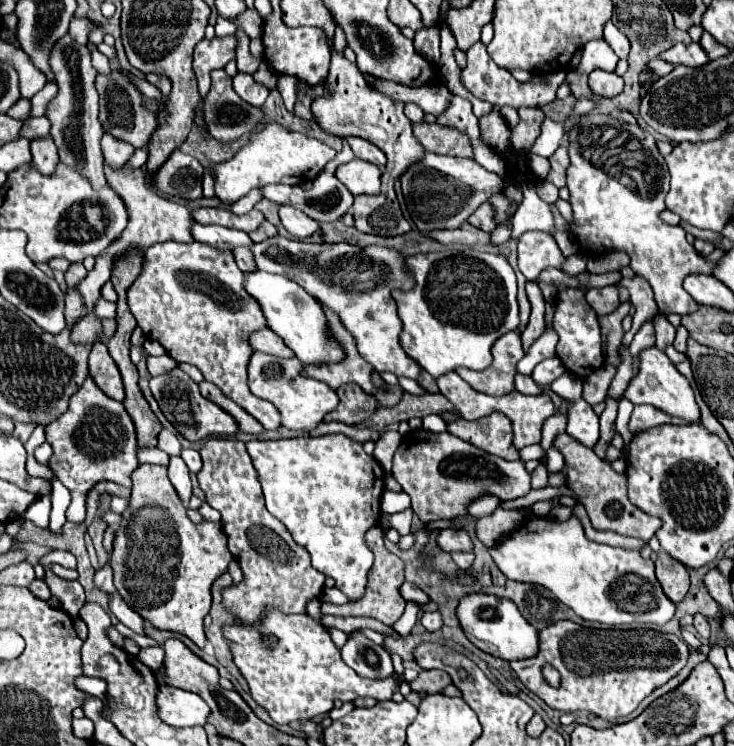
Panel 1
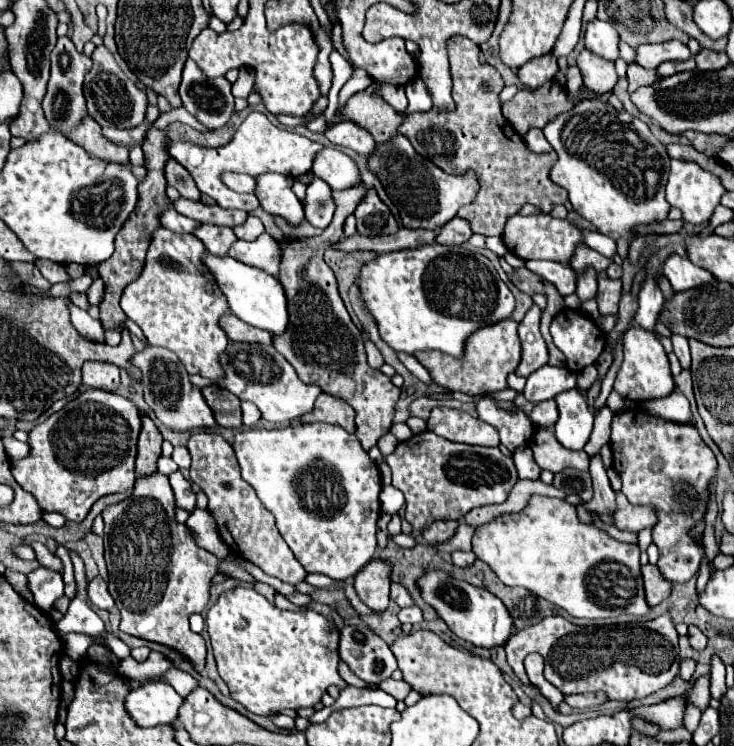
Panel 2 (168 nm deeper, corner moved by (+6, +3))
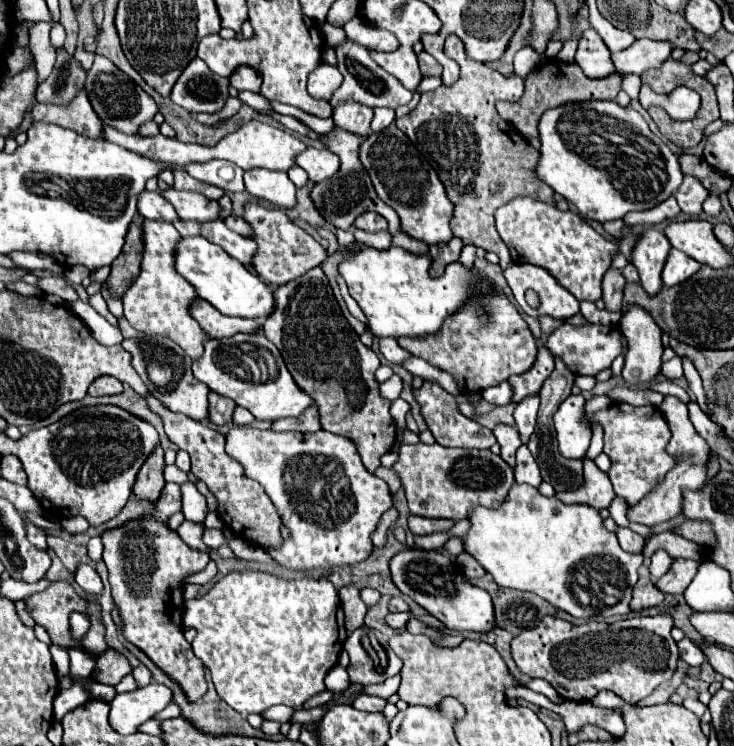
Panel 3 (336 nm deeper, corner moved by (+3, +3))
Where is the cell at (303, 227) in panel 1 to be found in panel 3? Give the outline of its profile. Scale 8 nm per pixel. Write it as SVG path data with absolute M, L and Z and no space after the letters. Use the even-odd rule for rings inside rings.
M249 169L245 171L245 189L253 197L265 199L281 209L293 209L297 205L297 189L287 173L269 169Z

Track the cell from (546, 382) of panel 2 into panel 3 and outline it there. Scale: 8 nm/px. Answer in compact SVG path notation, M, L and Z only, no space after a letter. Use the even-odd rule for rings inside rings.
M539 393L527 395L523 401L519 401L519 405L515 409L515 423L517 423L515 427L517 427L523 443L527 443L527 439L531 437L531 433L535 429L537 411L539 411Z

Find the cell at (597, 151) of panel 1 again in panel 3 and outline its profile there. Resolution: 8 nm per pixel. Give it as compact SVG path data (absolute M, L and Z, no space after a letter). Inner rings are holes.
M615 101L567 103L543 113L539 121L541 159L537 177L577 207L583 219L607 223L631 211L663 203L683 181L677 155L651 133L645 119Z

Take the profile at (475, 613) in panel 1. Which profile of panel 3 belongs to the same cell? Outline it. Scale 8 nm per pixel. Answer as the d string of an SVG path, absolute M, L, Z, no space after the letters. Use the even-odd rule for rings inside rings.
M417 547L403 551L391 559L391 575L401 593L409 595L415 603L435 615L447 629L475 633L489 633L495 629L495 607L489 593L471 585L461 571L457 571L457 565L449 563L449 557L439 555L439 551L425 551Z

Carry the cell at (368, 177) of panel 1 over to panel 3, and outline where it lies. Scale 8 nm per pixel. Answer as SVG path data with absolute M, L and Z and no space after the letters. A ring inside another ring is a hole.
M315 147L305 149L295 163L307 171L307 175L313 183L321 183L321 181L333 177L341 165L341 161L335 153L331 153L329 149L315 149Z

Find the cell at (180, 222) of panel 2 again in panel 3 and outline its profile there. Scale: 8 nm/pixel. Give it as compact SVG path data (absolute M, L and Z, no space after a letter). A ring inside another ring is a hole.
M143 191L139 197L137 209L145 219L167 221L167 223L173 223L175 219L179 219L179 215L175 213L175 207L159 191Z

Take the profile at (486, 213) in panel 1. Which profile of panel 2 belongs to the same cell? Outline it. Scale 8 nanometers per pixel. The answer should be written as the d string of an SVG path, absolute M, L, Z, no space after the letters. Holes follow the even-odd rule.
M454 217L452 221L448 221L442 229L440 229L440 237L436 239L436 243L440 245L462 245L464 241L468 241L472 235L470 231L470 223Z

